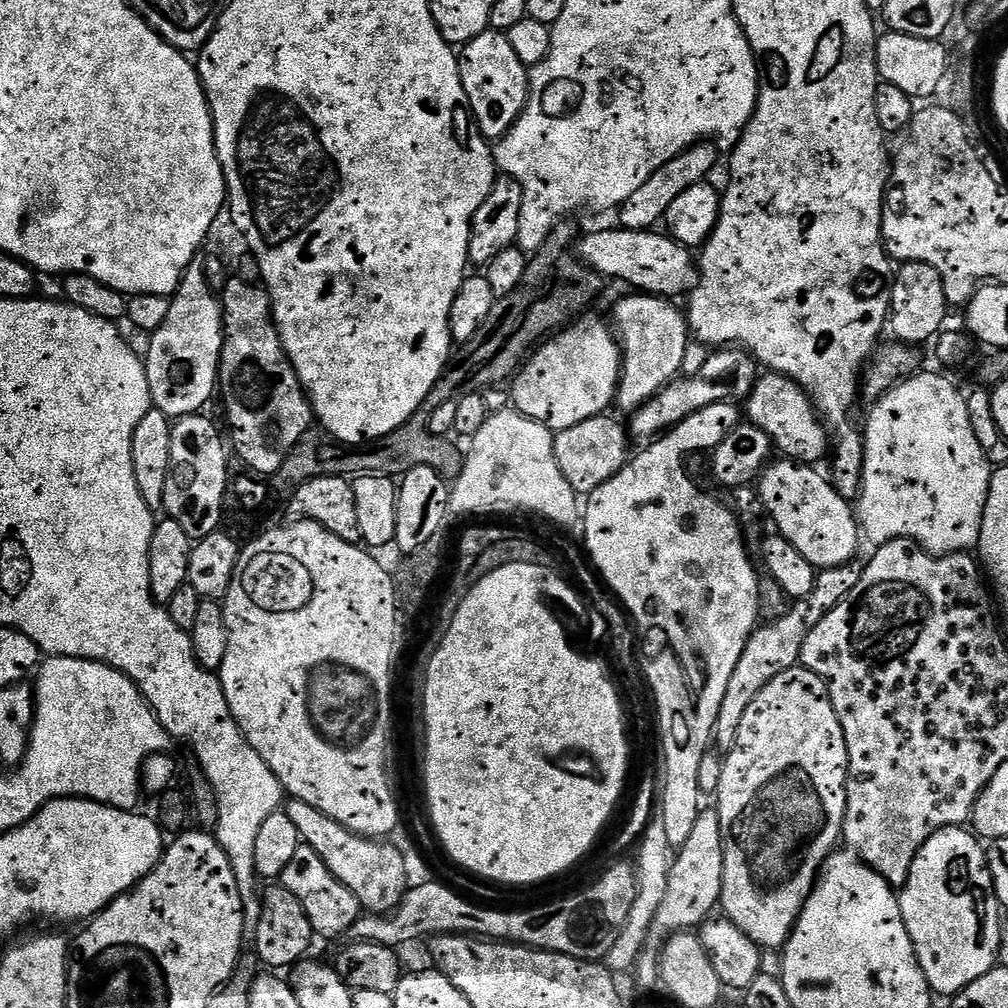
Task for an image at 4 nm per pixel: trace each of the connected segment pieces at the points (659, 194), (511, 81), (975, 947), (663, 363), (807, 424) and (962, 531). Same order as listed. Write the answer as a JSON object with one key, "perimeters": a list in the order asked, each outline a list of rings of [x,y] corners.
{"perimeters":[[[[701,142],[693,148],[688,148],[682,154],[678,154],[670,162],[666,162],[666,166],[659,168],[635,194],[630,194],[630,198],[626,198],[626,202],[620,205],[619,227],[634,232],[655,229],[659,225],[656,223],[659,220],[661,223],[667,217],[670,206],[674,206],[674,198],[686,194],[690,186],[703,184],[711,177],[708,175],[716,168],[716,152],[718,153],[718,148],[715,143]]],[[[495,30],[478,34],[469,44],[463,45],[458,59],[462,86],[480,135],[489,142],[500,140],[514,126],[526,106],[530,70],[518,58],[514,46],[510,46],[507,35]]],[[[967,827],[943,828],[932,835],[922,846],[922,850],[918,850],[918,854],[910,866],[910,874],[906,878],[903,888],[899,889],[898,895],[900,897],[902,918],[906,922],[906,930],[910,934],[910,942],[914,946],[914,954],[922,966],[922,974],[926,974],[926,982],[931,986],[933,993],[937,997],[945,996],[945,998],[951,998],[957,996],[962,989],[970,986],[970,982],[982,978],[982,974],[986,974],[990,969],[997,967],[1000,958],[1000,941],[1002,939],[1002,933],[1000,933],[1002,909],[1000,900],[996,897],[996,886],[992,882],[992,872],[988,868],[985,845]]],[[[628,294],[625,300],[620,300],[616,304],[616,324],[614,320],[614,328],[618,333],[618,343],[622,349],[622,363],[620,366],[620,387],[618,389],[618,408],[620,408],[625,414],[631,414],[636,411],[636,409],[642,407],[646,401],[654,399],[668,384],[672,383],[673,380],[677,379],[681,375],[680,367],[682,366],[682,360],[685,357],[686,346],[690,341],[690,329],[688,326],[688,321],[686,319],[685,313],[680,312],[675,308],[673,301],[671,299],[662,296],[650,296],[647,294]]],[[[773,371],[764,375],[757,379],[752,393],[746,398],[747,419],[772,439],[775,451],[781,457],[799,460],[801,464],[819,465],[819,460],[829,455],[830,432],[818,419],[812,399],[789,376]]],[[[917,371],[906,380],[901,380],[896,387],[884,393],[875,401],[872,413],[868,416],[868,425],[863,425],[864,437],[864,474],[860,483],[858,497],[858,523],[863,535],[873,540],[873,545],[879,546],[891,540],[912,540],[920,544],[927,552],[935,552],[937,556],[948,556],[951,552],[971,553],[980,543],[980,531],[982,530],[982,518],[986,510],[986,498],[990,490],[990,482],[994,465],[986,458],[982,446],[978,446],[978,438],[974,438],[974,426],[970,426],[970,410],[965,393],[959,392],[950,381],[936,372]]]]}

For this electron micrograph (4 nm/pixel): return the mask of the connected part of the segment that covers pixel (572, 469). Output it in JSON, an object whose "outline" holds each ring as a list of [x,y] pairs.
{"outline":[[[611,415],[595,416],[586,422],[578,422],[578,426],[570,426],[570,430],[555,433],[552,445],[558,466],[570,482],[570,486],[577,494],[591,494],[602,486],[618,470],[622,470],[630,459],[628,452],[629,433],[616,420],[611,420]]]}

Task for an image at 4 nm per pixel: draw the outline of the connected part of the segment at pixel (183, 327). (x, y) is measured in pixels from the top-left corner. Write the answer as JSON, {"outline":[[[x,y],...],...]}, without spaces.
{"outline":[[[193,262],[184,272],[180,285],[171,297],[170,314],[156,332],[151,333],[148,356],[144,360],[146,378],[150,382],[152,403],[170,418],[194,416],[205,411],[204,407],[215,397],[220,383],[220,355],[224,349],[224,305],[217,289],[210,286],[203,263]]]}

